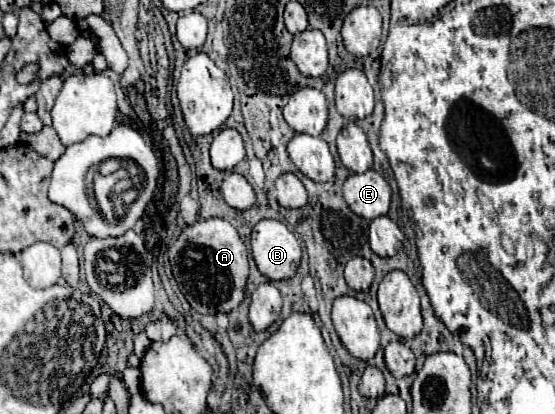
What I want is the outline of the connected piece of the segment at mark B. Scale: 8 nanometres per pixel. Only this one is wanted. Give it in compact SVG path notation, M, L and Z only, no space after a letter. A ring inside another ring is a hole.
M260 220L252 228L252 256L266 278L286 280L296 274L302 248L280 220Z

